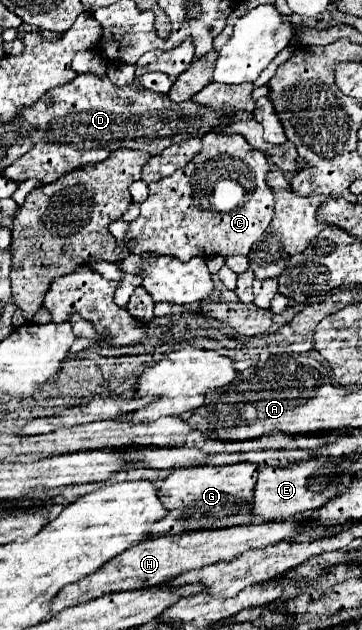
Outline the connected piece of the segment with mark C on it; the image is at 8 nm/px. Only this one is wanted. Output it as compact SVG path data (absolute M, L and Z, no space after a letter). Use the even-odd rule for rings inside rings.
M207 133L203 137L201 151L183 169L173 175L163 177L149 185L149 197L141 203L141 215L129 223L125 235L125 245L131 253L153 251L159 255L173 255L179 261L189 261L191 257L231 257L247 255L251 245L265 233L271 223L271 189L267 189L265 175L269 173L269 161L261 151L255 151L243 135L231 133Z

